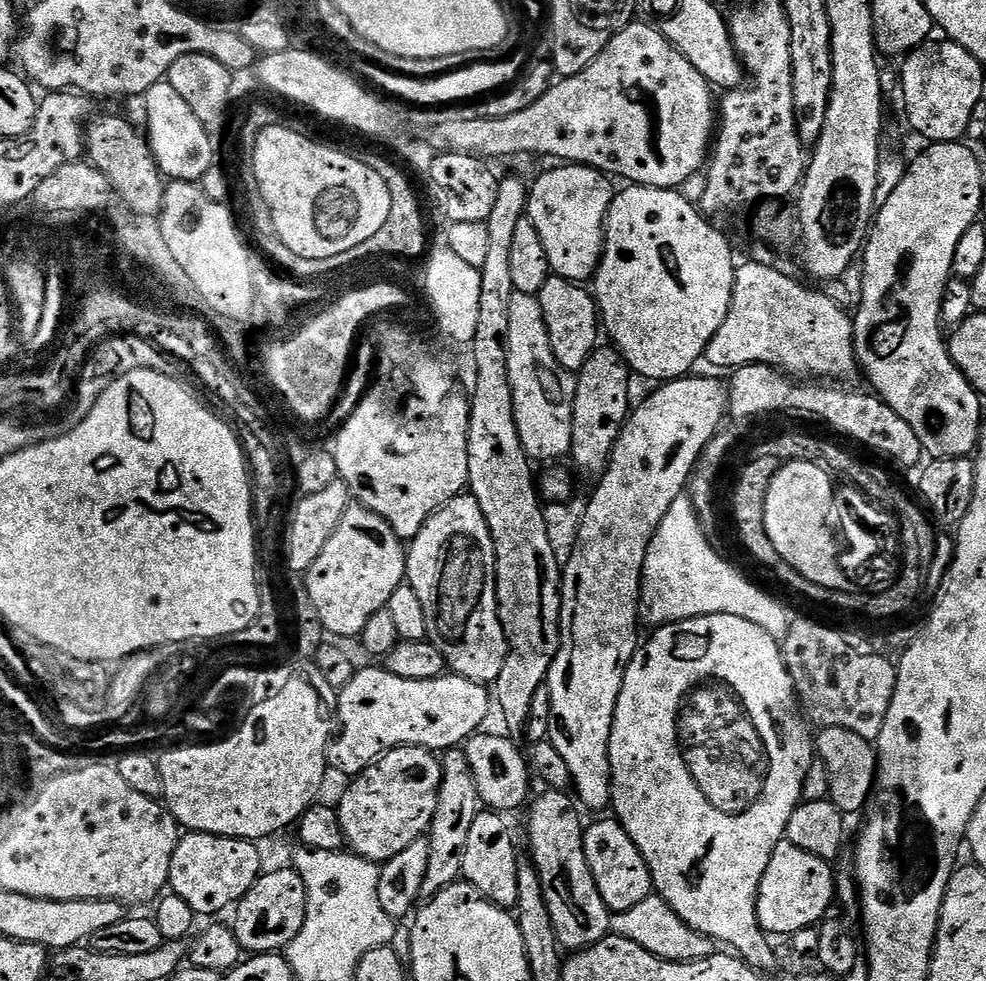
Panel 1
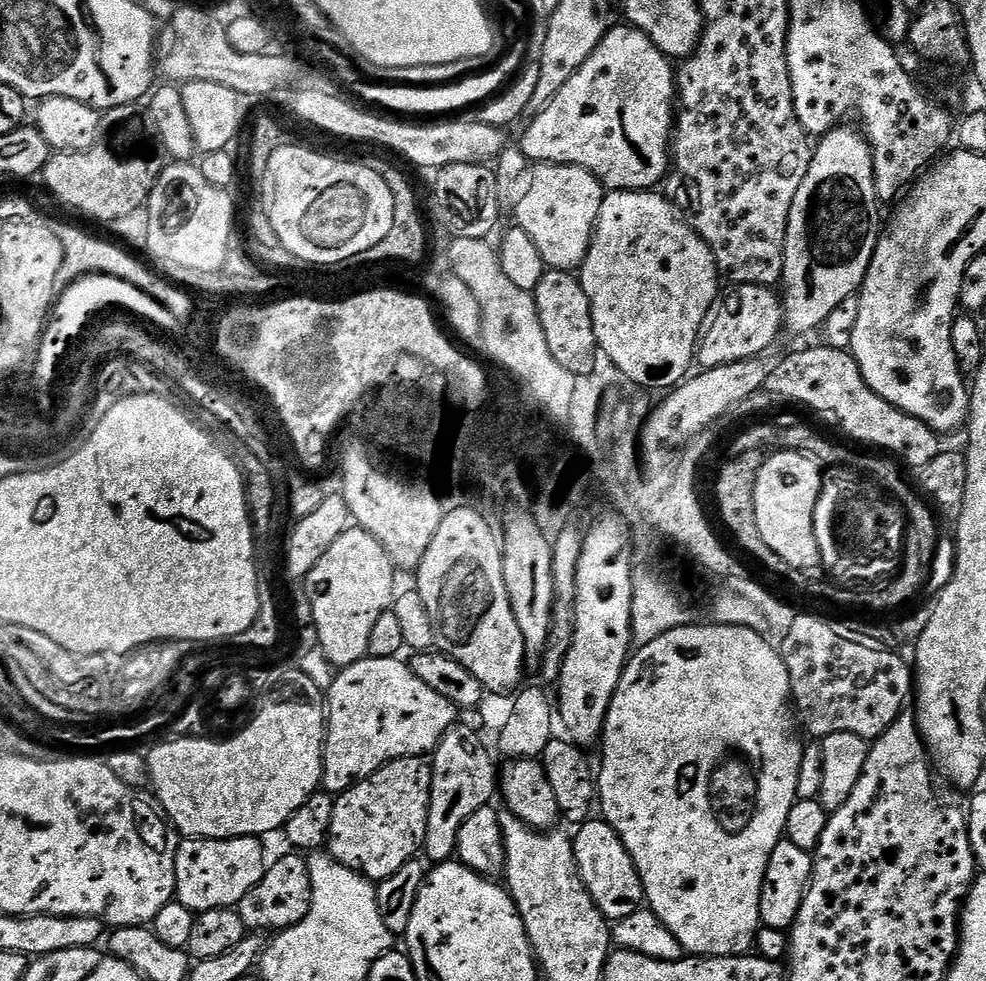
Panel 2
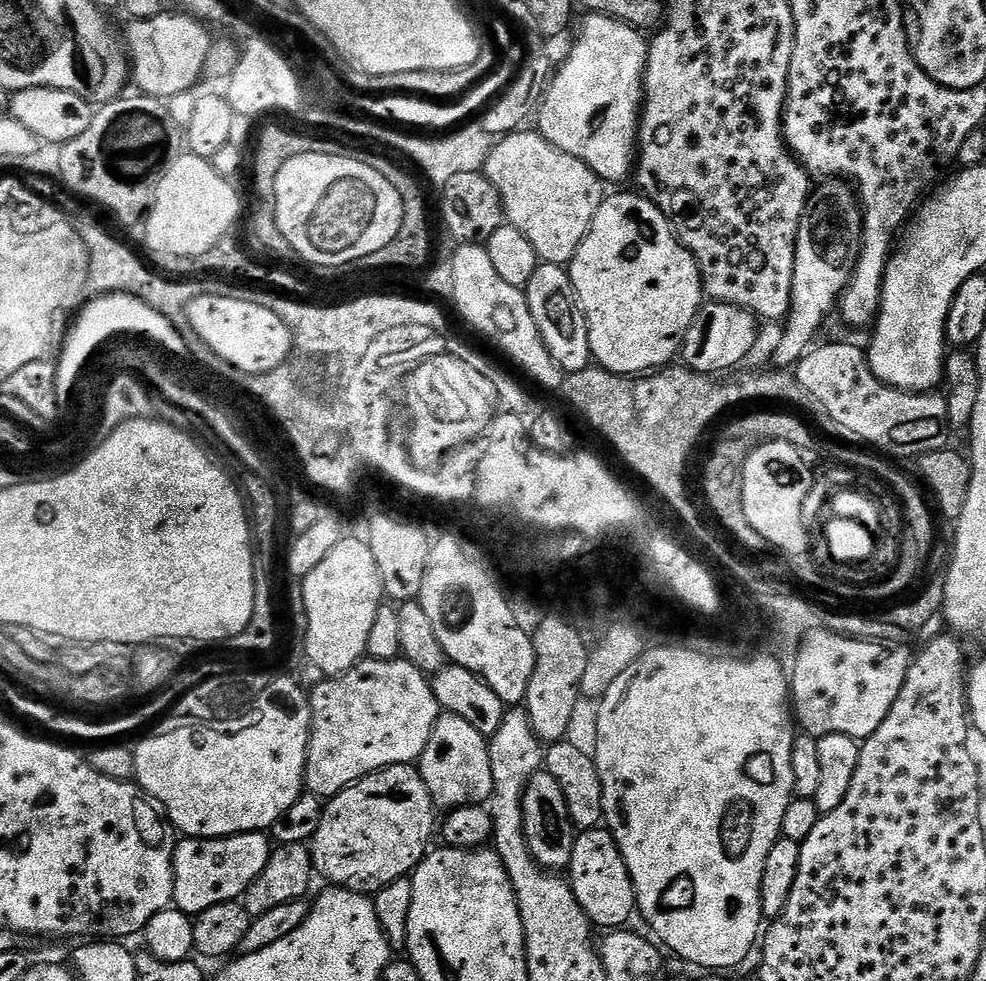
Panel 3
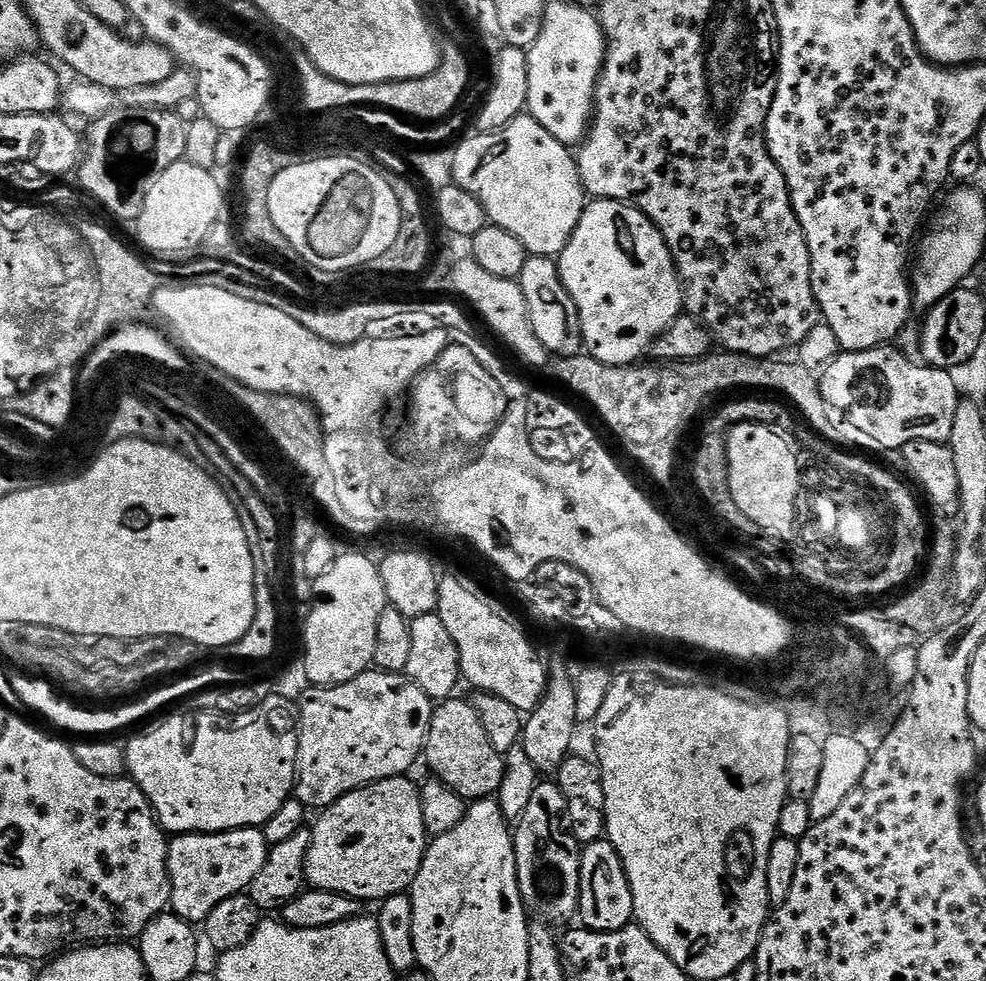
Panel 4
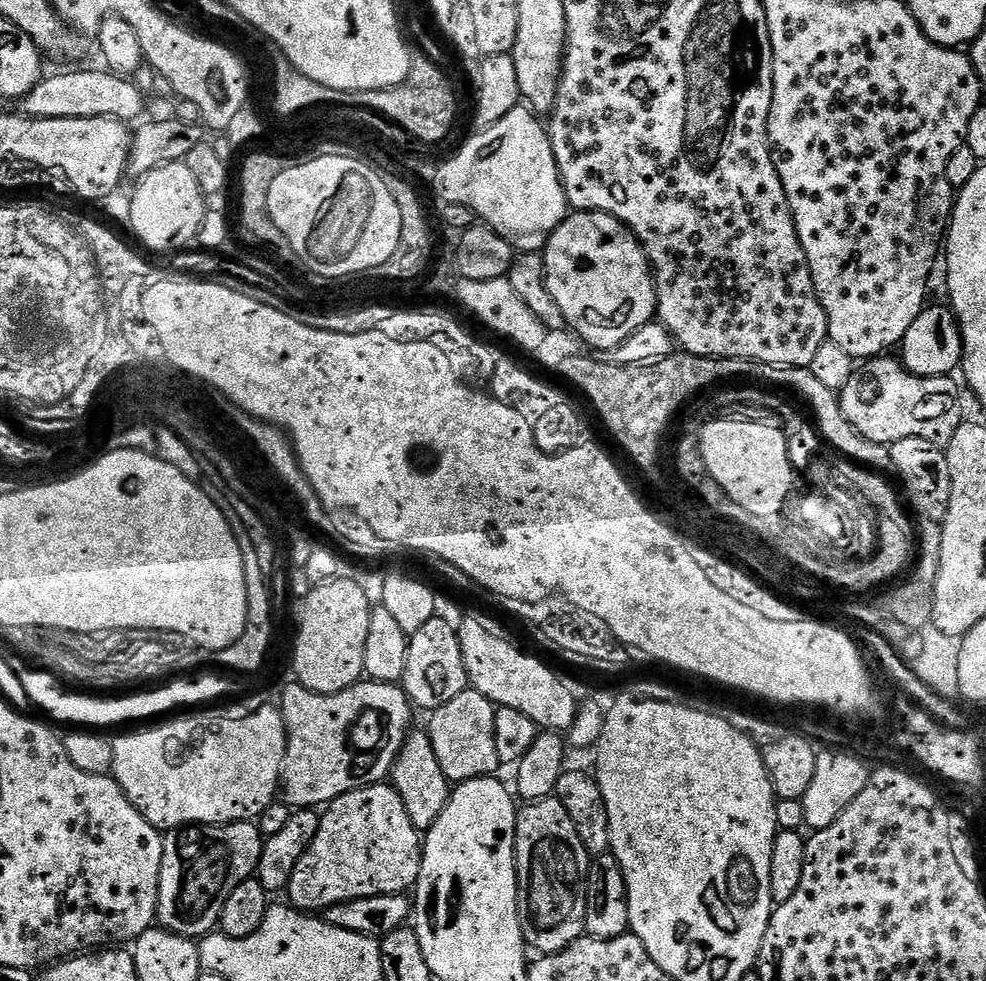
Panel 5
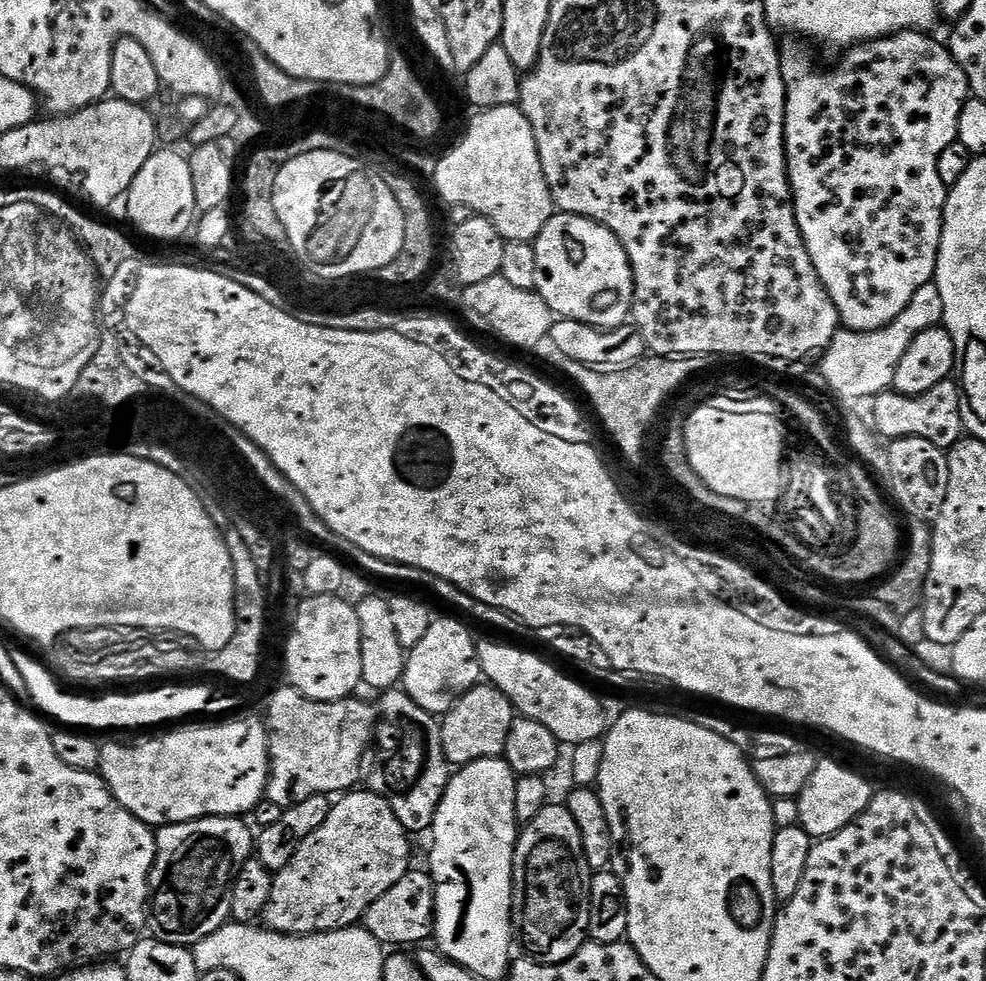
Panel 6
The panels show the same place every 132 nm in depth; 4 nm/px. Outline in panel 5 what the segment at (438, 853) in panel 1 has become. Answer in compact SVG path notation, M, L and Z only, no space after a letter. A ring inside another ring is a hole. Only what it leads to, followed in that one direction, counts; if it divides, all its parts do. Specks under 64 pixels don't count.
M473 688L464 689L462 694L450 698L446 706L435 709L426 725L430 742L434 746L434 758L442 766L442 774L453 784L464 784L474 778L491 776L501 771L498 758L498 742L494 742L494 718L497 705L490 698L478 694Z

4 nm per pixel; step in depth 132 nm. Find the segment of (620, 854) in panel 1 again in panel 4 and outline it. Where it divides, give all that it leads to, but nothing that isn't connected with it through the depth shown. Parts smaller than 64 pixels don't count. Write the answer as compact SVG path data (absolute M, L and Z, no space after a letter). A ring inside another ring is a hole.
M607 838L583 845L580 853L580 911L578 913L583 927L593 928L595 932L613 932L629 927L633 923L634 894L626 878L626 870L618 850Z

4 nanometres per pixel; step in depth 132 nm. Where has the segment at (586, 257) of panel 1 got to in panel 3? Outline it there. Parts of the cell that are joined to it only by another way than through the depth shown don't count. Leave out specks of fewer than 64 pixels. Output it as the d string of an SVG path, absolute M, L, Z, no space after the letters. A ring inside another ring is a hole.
M517 130L497 139L485 160L482 173L500 192L503 219L522 230L526 238L530 238L530 246L534 246L537 257L543 263L564 266L571 262L578 246L586 238L594 222L594 214L598 214L600 203L606 198L606 184L599 176L593 174L590 166L558 150L558 146L551 144L539 131L528 131Z

